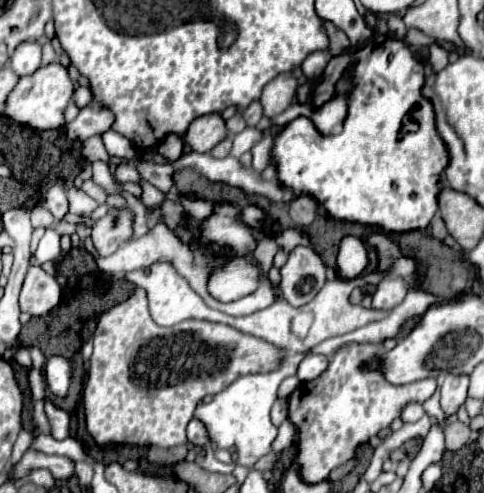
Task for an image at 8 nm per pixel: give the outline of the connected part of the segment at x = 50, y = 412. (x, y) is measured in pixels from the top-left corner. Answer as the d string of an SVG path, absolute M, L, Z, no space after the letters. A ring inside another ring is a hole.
M45 399L45 413L47 413L47 417L49 417L53 437L65 439L65 437L69 435L69 415L67 415L65 411L53 407L47 399Z

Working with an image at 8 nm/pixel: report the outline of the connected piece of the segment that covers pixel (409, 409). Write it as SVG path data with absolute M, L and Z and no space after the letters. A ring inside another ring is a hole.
M409 403L409 405L403 409L401 419L403 419L405 423L413 423L413 421L419 421L423 415L425 415L425 411L423 411L423 407L421 407L419 403Z

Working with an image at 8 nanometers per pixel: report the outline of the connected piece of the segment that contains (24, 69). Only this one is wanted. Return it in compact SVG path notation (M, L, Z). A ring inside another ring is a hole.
M31 39L19 43L11 57L11 67L21 77L35 73L41 67L41 45Z

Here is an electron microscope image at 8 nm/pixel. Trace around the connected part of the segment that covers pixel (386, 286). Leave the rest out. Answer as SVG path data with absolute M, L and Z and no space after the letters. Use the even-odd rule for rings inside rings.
M385 277L379 285L377 291L373 293L373 307L375 309L383 309L383 311L391 311L395 309L407 295L409 287L401 277Z

